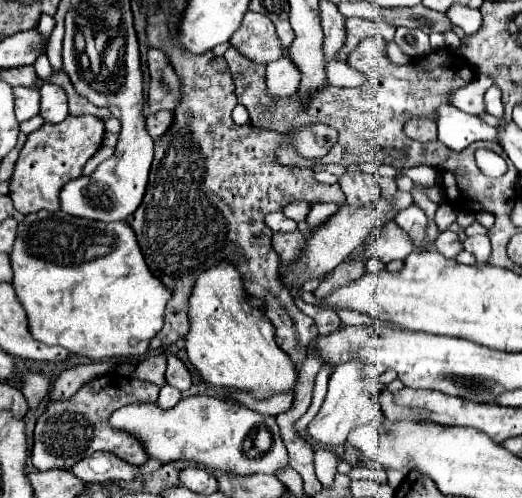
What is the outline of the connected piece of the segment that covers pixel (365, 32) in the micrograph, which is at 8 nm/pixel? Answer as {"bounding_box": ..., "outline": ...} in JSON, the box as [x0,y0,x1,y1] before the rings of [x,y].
{"bounding_box":[335,18,395,62],"outline":[[[347,18],[345,28],[347,28],[345,50],[341,50],[341,54],[337,54],[337,58],[335,58],[335,60],[341,60],[341,62],[347,62],[349,54],[357,48],[357,44],[363,38],[381,36],[385,42],[391,42],[393,34],[395,34],[395,26],[379,24],[379,22],[371,22],[371,20],[363,20],[363,18]]]}

